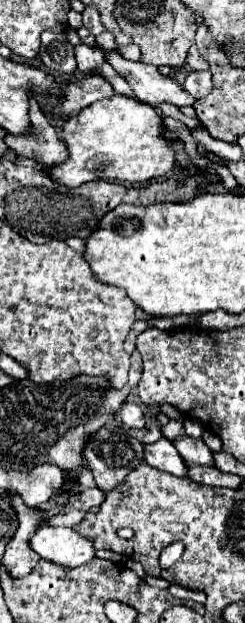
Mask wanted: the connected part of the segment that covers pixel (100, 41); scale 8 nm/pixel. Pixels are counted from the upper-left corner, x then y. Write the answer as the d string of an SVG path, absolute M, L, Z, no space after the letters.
M105 31L104 33L100 34L96 37L96 45L98 48L102 50L102 52L106 55L108 52L117 48L115 43L115 37L109 31Z

